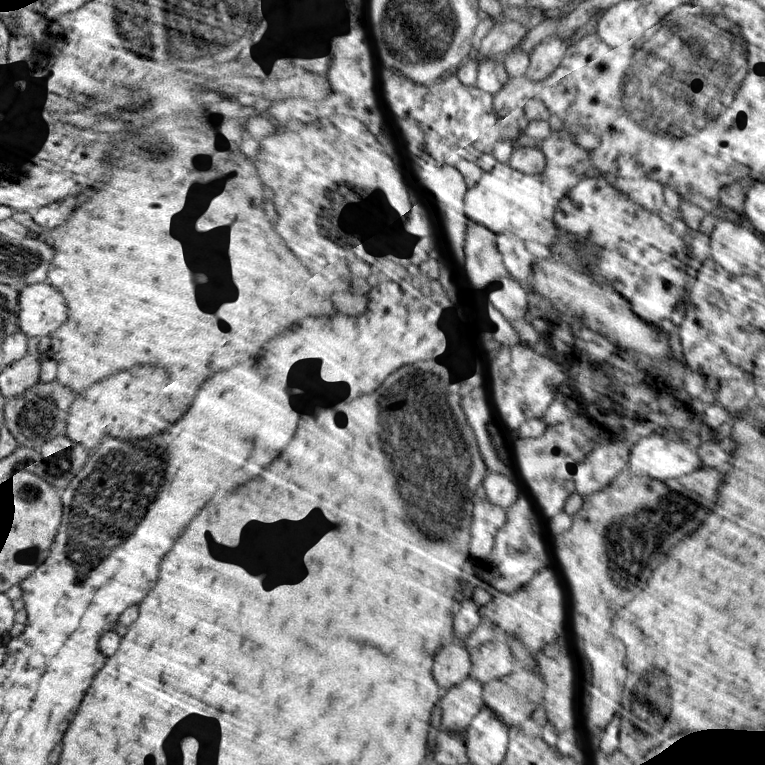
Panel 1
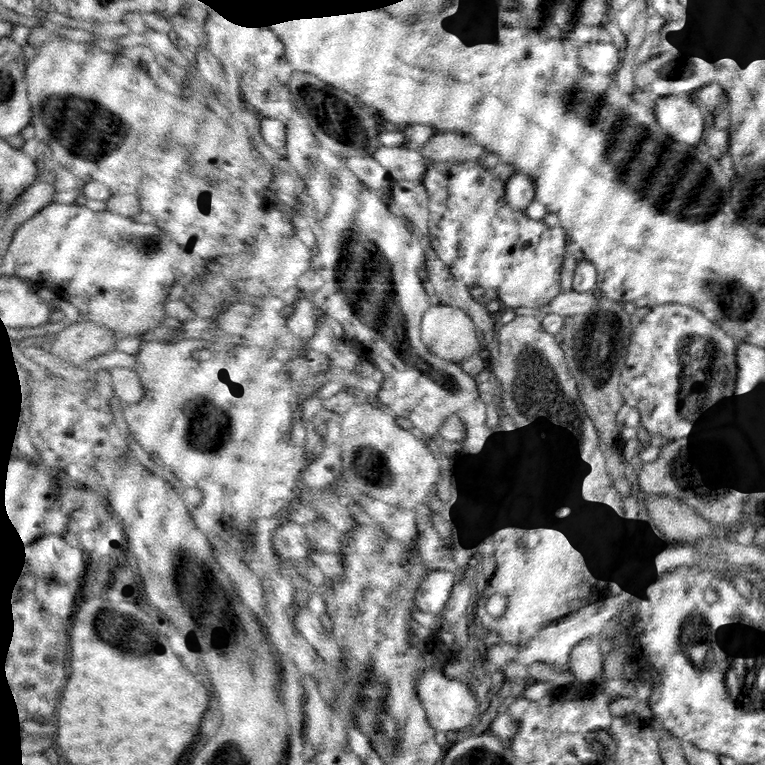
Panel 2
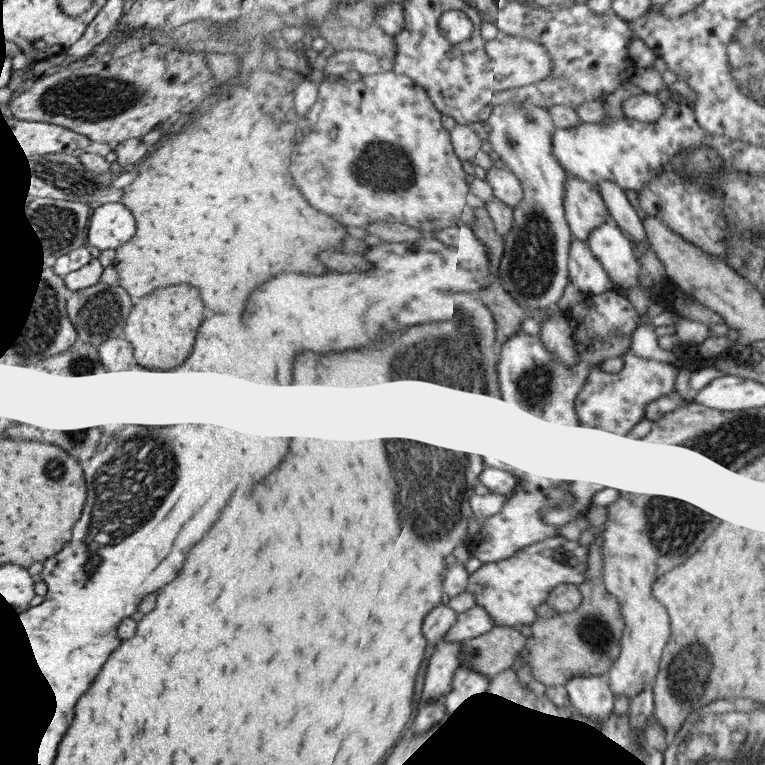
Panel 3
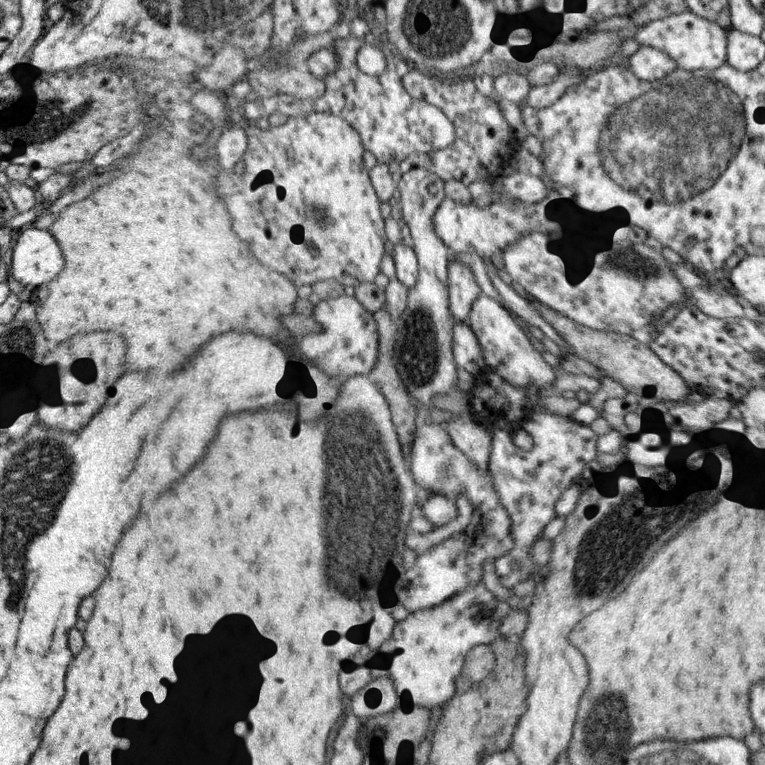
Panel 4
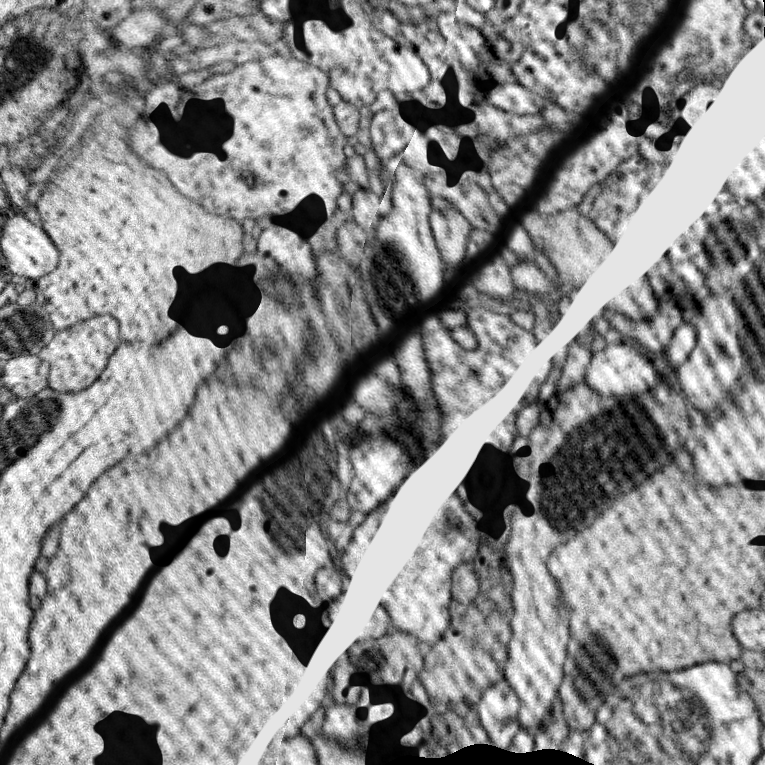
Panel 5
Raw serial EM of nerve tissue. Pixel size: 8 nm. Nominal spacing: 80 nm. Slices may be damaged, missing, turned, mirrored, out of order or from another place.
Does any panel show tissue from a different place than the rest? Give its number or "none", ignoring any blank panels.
2

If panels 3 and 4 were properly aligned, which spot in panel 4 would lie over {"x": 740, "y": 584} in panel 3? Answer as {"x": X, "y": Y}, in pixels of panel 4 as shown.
{"x": 672, "y": 611}

